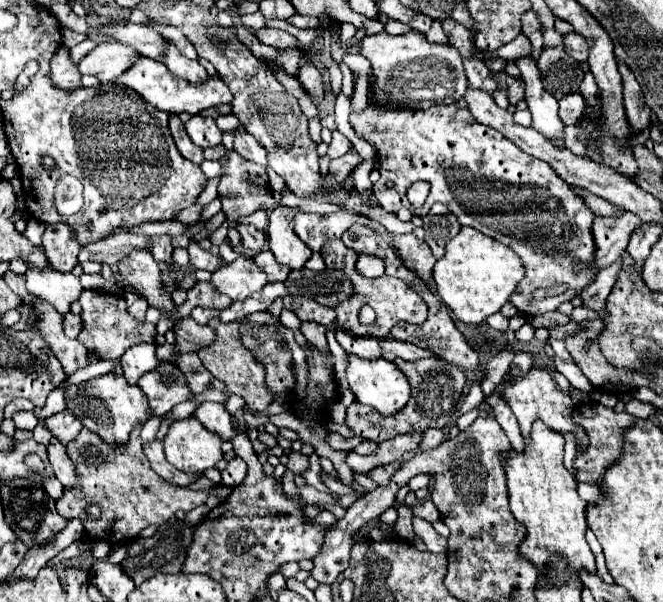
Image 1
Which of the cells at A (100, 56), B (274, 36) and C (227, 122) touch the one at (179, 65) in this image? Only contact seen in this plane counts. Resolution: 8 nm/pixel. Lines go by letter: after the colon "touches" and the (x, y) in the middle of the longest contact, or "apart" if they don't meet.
A: apart
B: apart
C: apart

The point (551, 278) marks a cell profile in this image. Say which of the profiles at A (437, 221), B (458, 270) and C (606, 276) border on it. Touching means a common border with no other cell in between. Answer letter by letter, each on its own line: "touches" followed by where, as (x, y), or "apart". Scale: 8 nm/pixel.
A: touches (450, 210)
B: touches (520, 260)
C: touches (589, 282)

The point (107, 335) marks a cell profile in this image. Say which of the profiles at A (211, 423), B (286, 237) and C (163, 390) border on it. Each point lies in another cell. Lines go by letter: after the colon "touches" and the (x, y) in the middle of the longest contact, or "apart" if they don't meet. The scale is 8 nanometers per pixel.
A: apart
B: apart
C: apart

